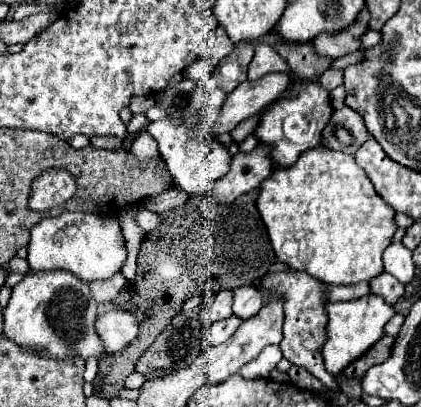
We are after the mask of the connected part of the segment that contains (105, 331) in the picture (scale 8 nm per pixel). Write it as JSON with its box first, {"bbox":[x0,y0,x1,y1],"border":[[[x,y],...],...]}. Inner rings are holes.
{"bbox":[97,309,139,353],"border":[[[117,309],[97,317],[97,333],[105,345],[105,351],[117,353],[137,339],[139,321],[129,311]]]}

